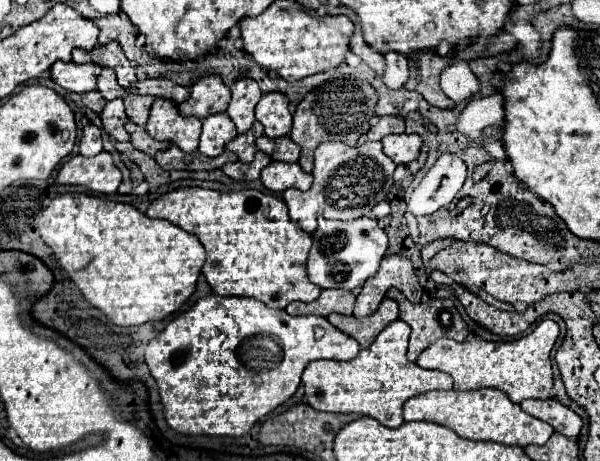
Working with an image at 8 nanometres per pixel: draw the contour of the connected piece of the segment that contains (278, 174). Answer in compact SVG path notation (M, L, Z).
M272 162L262 170L262 182L272 192L284 192L288 188L308 190L314 176L304 172L298 162Z

